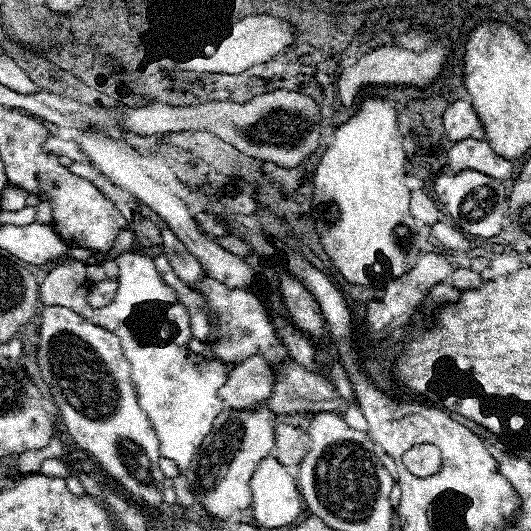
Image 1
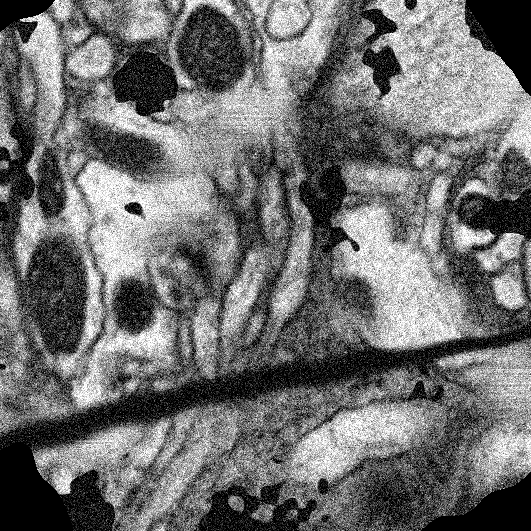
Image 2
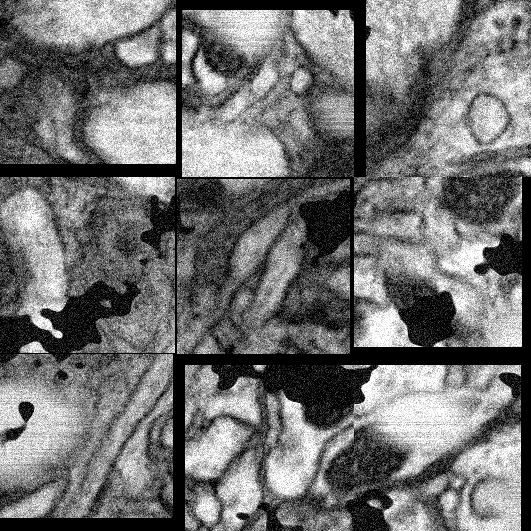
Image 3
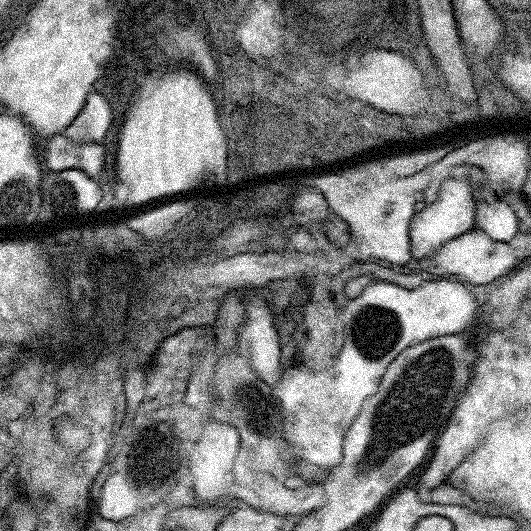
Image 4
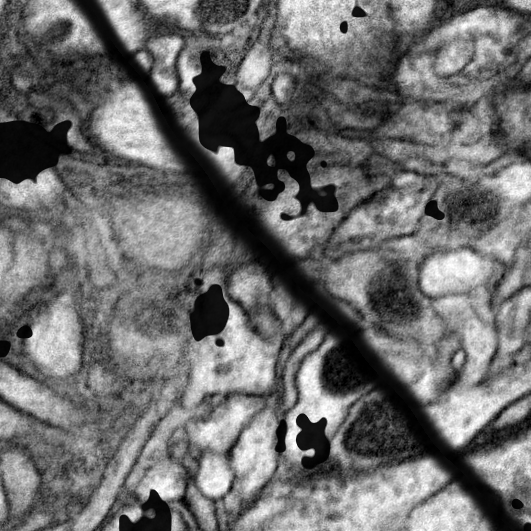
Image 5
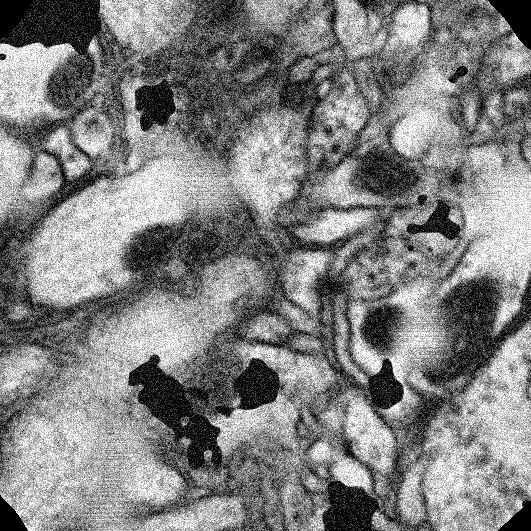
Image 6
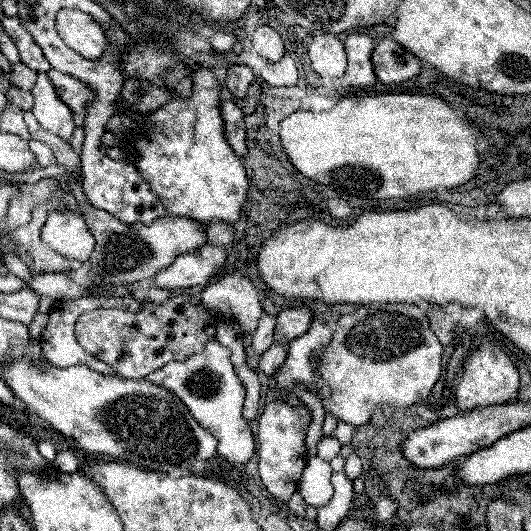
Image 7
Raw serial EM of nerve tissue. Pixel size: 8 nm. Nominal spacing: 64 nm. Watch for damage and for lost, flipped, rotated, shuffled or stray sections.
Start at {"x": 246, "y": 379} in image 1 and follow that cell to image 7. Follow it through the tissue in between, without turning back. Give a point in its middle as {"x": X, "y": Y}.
{"x": 196, "y": 269}

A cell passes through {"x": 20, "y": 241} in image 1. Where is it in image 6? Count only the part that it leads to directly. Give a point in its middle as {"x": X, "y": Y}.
{"x": 367, "y": 436}

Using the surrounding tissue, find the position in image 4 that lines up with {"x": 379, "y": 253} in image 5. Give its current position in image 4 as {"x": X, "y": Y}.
{"x": 204, "y": 376}

